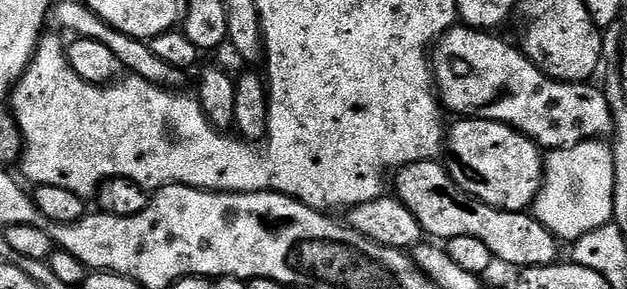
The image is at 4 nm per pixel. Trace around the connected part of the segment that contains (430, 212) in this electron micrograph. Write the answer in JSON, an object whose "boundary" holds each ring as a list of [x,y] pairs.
{"boundary":[[[429,160],[399,167],[395,171],[395,197],[414,214],[414,220],[432,240],[447,240],[454,236],[474,236],[490,248],[497,263],[505,262],[515,268],[551,266],[562,249],[561,243],[528,212],[506,212],[470,196],[448,175],[443,161]]]}

